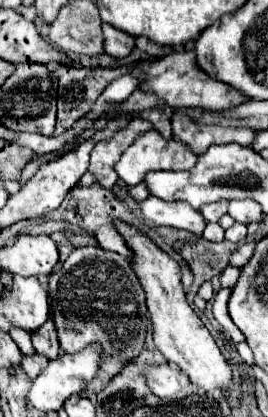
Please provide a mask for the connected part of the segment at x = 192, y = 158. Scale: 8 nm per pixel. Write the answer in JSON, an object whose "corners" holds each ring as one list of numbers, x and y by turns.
{"corners":[[152,130,136,138,136,142,122,154,114,166,120,180,136,186,148,172,154,170,190,170,196,164,196,154,176,138,162,138]]}

